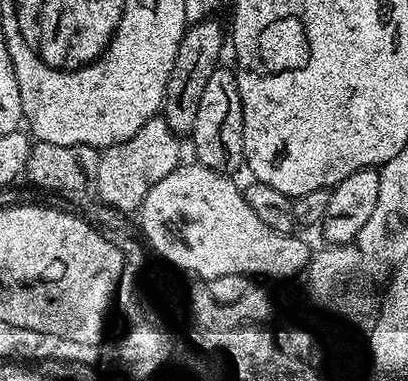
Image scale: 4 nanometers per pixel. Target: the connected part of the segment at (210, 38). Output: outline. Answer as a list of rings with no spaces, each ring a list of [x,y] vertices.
[[[212,21],[192,23],[181,37],[179,48],[175,52],[175,64],[171,68],[171,76],[167,80],[165,98],[161,102],[160,113],[165,123],[179,136],[192,135],[195,128],[195,116],[199,112],[199,100],[207,89],[207,80],[211,72],[219,69],[217,62],[221,58],[221,49],[226,49],[227,34],[217,26],[212,26]]]

